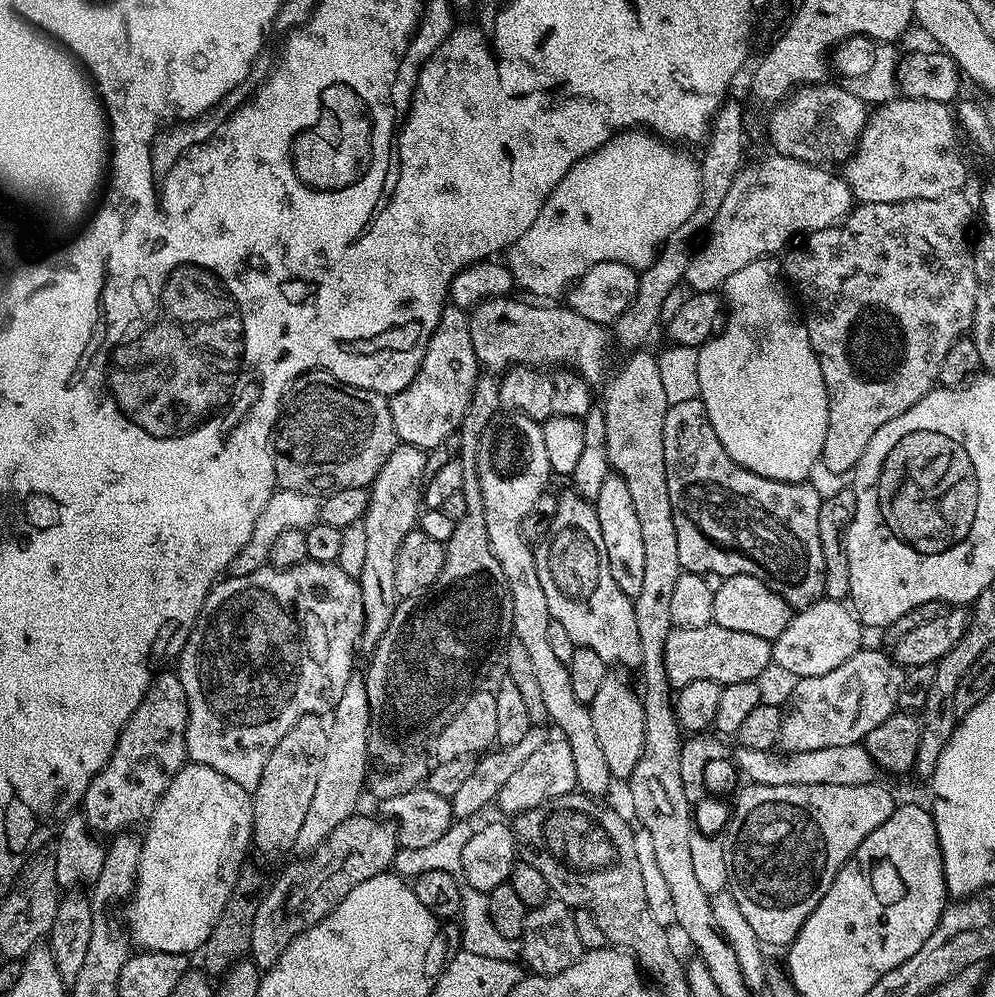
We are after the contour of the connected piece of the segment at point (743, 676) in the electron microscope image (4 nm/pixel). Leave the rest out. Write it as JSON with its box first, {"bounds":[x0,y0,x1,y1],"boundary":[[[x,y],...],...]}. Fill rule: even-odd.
{"bounds":[664,622,772,690],"boundary":[[[715,622],[698,626],[695,630],[672,627],[664,651],[668,683],[679,690],[695,680],[709,680],[722,685],[759,681],[760,675],[772,664],[772,640],[759,636],[758,632],[726,630],[726,626]]]}

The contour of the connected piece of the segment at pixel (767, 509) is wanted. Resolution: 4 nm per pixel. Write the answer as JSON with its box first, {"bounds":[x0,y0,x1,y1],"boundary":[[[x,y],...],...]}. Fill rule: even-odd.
{"bounds":[662,398,824,610],"boundary":[[[699,398],[669,404],[666,422],[662,422],[662,450],[666,458],[666,486],[670,490],[674,534],[678,534],[678,562],[683,571],[697,572],[708,578],[752,576],[777,592],[792,610],[808,608],[824,596],[822,538],[818,538],[821,498],[814,486],[809,482],[766,478],[734,462],[722,442],[718,442],[706,406]]]}

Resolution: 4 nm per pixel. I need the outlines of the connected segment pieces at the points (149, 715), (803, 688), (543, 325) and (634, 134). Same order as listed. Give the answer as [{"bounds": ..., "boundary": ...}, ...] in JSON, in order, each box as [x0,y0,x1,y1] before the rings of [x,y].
[{"bounds":[82,671,188,834],"boundary":[[[161,671],[152,681],[138,710],[134,710],[130,722],[126,722],[114,746],[114,754],[86,790],[82,813],[88,827],[97,833],[117,834],[131,829],[131,824],[143,825],[188,760],[186,690],[182,690],[179,675],[168,671]]]},{"bounds":[779,647,905,752],"boundary":[[[861,647],[838,670],[821,676],[802,676],[795,681],[792,693],[788,696],[788,708],[781,715],[779,747],[784,752],[809,752],[822,750],[826,746],[850,746],[859,744],[874,730],[874,726],[886,722],[897,711],[898,690],[902,690],[905,669],[896,663],[891,655],[879,652],[876,648]]]},{"bounds":[468,295,614,382],"boundary":[[[511,295],[485,299],[468,317],[476,363],[481,369],[503,374],[517,366],[538,369],[559,366],[583,376],[589,382],[595,382],[607,370],[608,347],[613,347],[614,340],[605,325],[590,322],[590,318],[582,318],[582,314],[567,306],[543,308],[540,302],[527,304],[524,300],[512,299]]]},{"bounds":[506,130,700,298],"boundary":[[[625,130],[612,139],[606,141],[597,152],[591,152],[589,156],[583,156],[581,160],[562,178],[562,182],[558,182],[558,186],[550,194],[550,198],[542,206],[542,210],[538,214],[538,218],[534,218],[534,226],[530,226],[530,230],[526,230],[526,234],[522,234],[522,238],[514,241],[506,250],[506,265],[512,272],[515,283],[526,291],[533,292],[533,297],[544,298],[540,296],[560,296],[565,295],[566,289],[575,284],[582,274],[586,274],[586,270],[590,270],[590,266],[598,266],[598,262],[622,262],[626,266],[637,270],[643,270],[652,265],[653,260],[658,255],[658,249],[663,245],[669,236],[674,234],[674,230],[678,230],[678,226],[682,226],[682,222],[686,222],[686,218],[690,218],[690,214],[694,214],[694,210],[700,204],[700,166],[695,159],[691,160],[688,156],[683,156],[680,152],[672,152],[673,145],[660,139],[655,134],[649,134],[644,130]]]}]

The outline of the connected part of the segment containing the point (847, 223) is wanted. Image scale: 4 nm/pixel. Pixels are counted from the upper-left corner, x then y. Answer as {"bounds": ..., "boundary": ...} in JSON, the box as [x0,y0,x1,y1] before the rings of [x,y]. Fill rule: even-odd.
{"bounds":[783,191,978,471],"boundary":[[[959,191],[947,192],[938,198],[907,200],[897,204],[857,203],[840,223],[832,225],[831,228],[807,233],[805,240],[808,241],[801,248],[794,249],[795,247],[793,247],[783,257],[783,275],[793,289],[796,287],[800,291],[801,301],[799,300],[799,303],[802,305],[802,319],[808,331],[814,354],[822,366],[822,378],[826,382],[828,391],[828,433],[826,442],[822,442],[822,454],[819,460],[824,462],[829,470],[850,471],[855,469],[856,464],[862,458],[862,450],[866,450],[866,442],[870,442],[870,438],[874,438],[874,434],[879,428],[886,426],[886,422],[890,422],[890,418],[898,418],[898,414],[910,410],[910,406],[914,406],[914,402],[918,402],[924,395],[937,387],[939,367],[942,366],[942,360],[947,351],[971,329],[976,309],[976,295],[978,294],[978,282],[974,274],[974,262],[976,261],[974,248],[971,243],[968,245],[968,227],[972,224],[974,204],[973,201],[971,204],[970,201],[964,200],[964,195],[963,191]]]}

